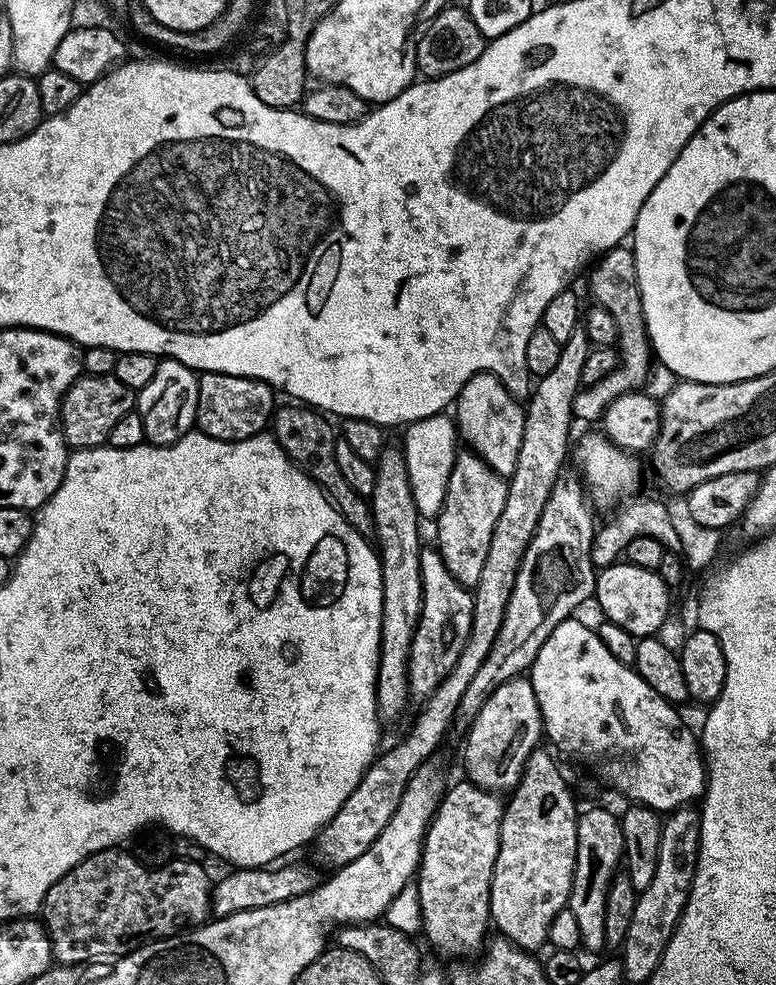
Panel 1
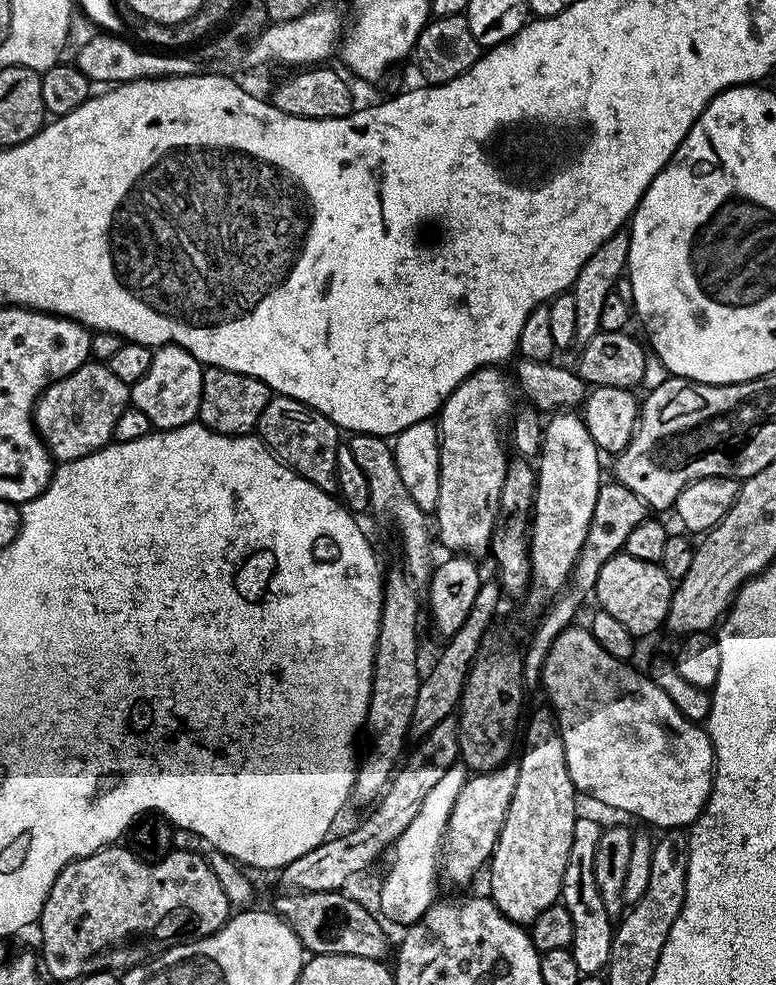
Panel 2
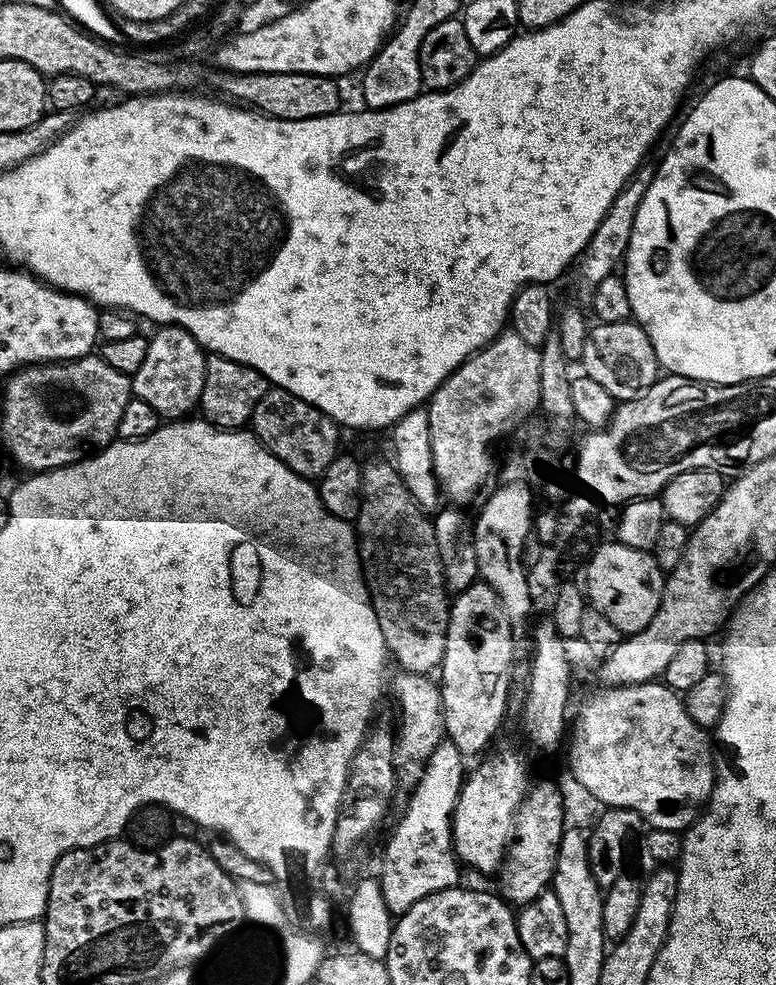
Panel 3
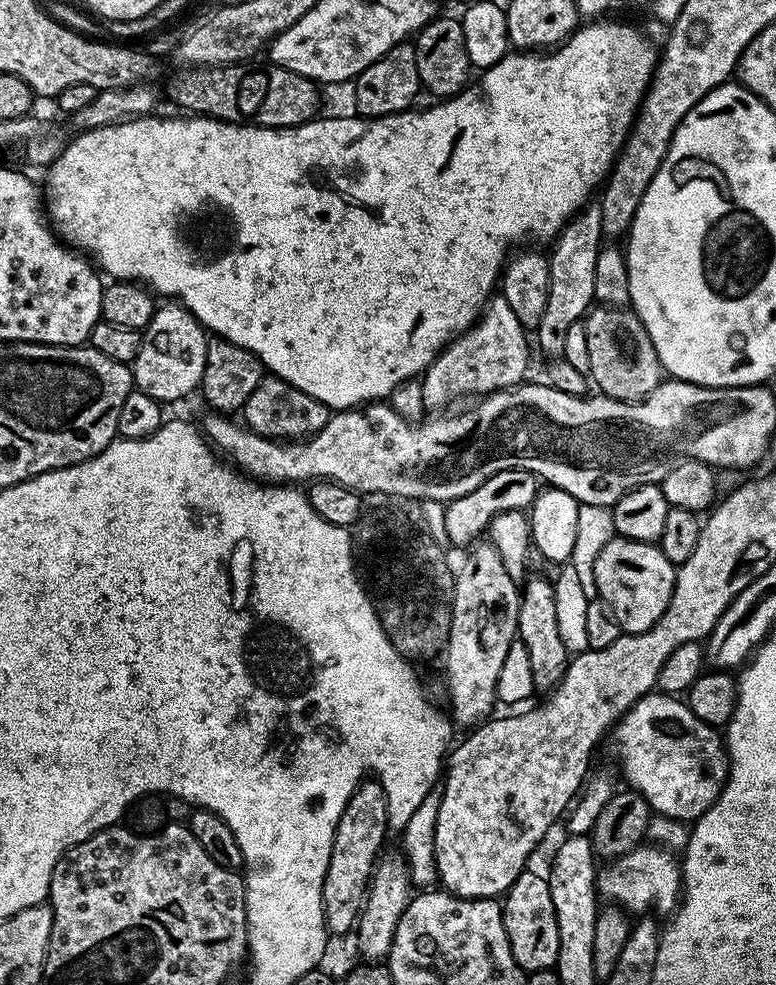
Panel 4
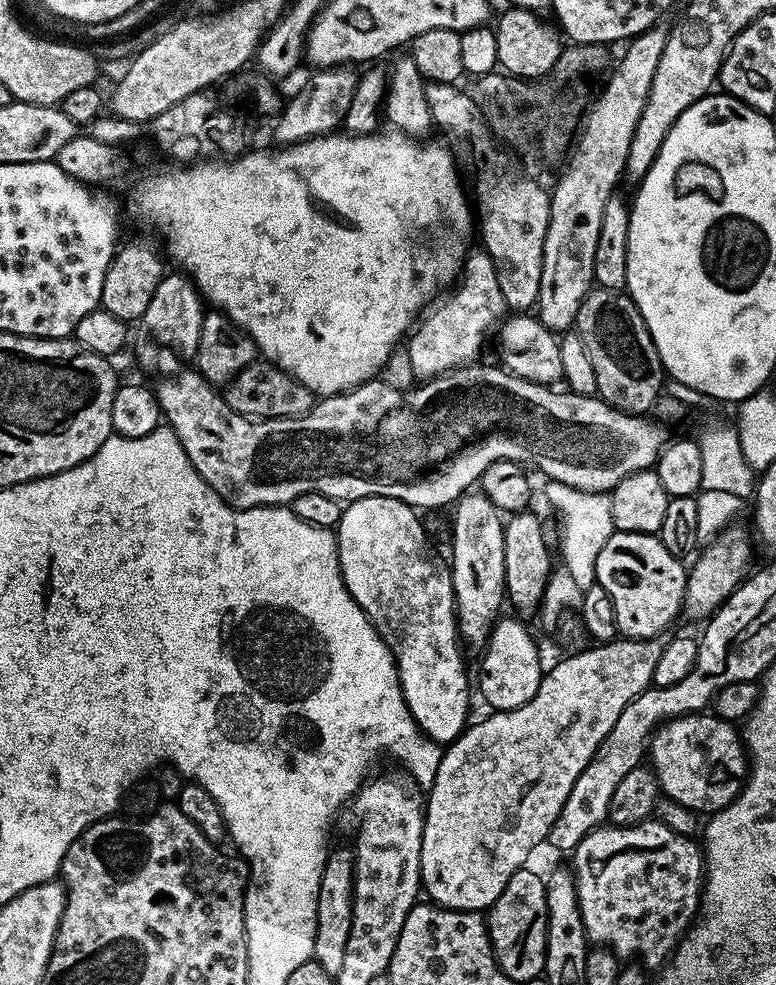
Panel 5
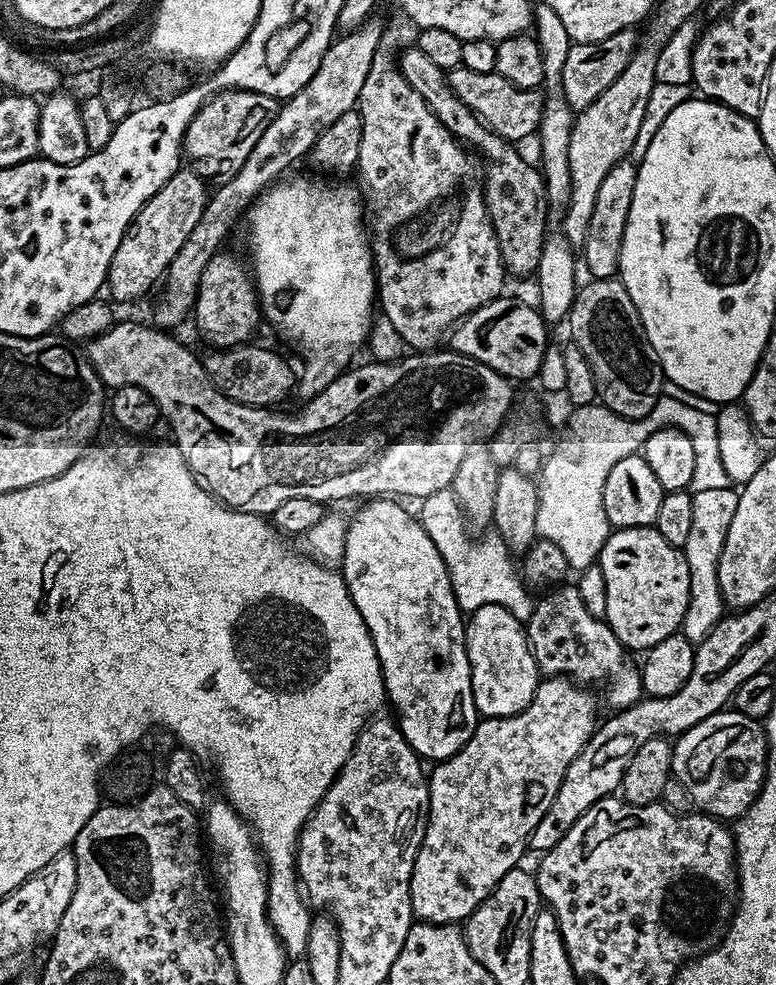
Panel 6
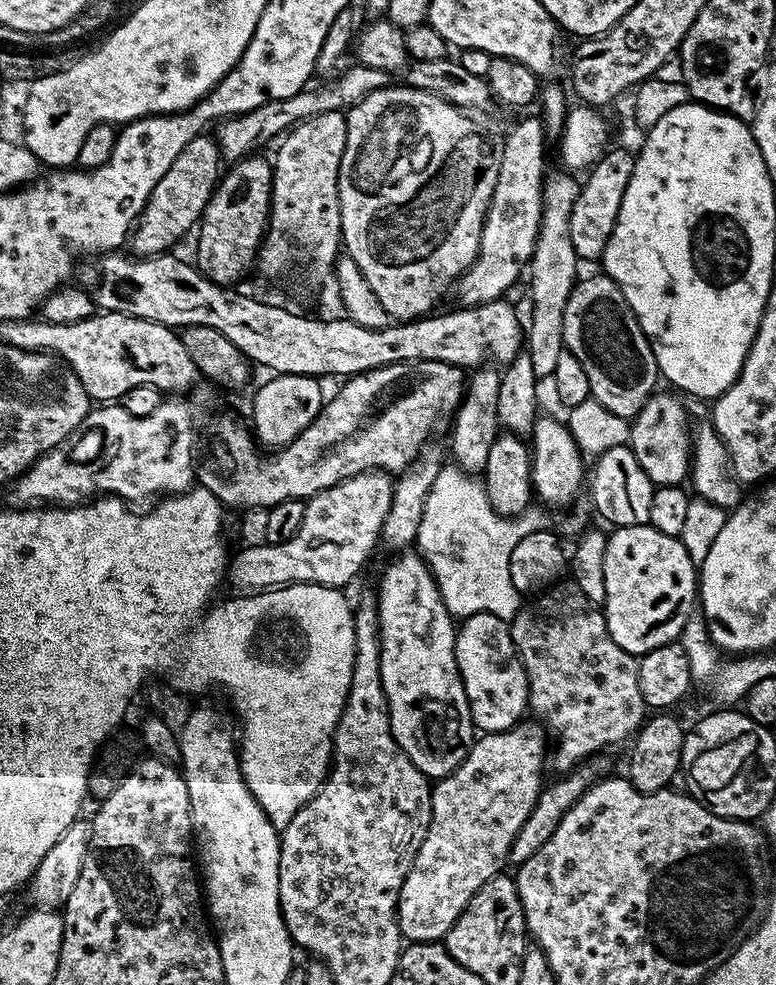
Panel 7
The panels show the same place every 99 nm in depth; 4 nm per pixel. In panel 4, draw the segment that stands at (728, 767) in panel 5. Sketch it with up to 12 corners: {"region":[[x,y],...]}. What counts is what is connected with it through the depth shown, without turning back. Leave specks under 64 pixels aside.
{"region":[[653,690],[610,732],[653,813],[695,822],[728,780],[717,729]]}

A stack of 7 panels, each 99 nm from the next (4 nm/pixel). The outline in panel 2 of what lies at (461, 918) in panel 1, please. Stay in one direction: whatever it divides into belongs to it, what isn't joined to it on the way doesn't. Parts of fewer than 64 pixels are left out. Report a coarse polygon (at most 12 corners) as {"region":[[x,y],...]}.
{"region":[[519,763],[467,777],[444,834],[444,880],[491,860]]}

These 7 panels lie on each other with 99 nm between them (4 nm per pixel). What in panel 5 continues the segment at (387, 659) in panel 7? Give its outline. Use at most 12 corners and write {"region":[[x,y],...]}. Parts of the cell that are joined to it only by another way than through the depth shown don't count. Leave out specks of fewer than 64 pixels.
{"region":[[343,505],[346,590],[420,731],[468,717],[452,569],[417,509]]}

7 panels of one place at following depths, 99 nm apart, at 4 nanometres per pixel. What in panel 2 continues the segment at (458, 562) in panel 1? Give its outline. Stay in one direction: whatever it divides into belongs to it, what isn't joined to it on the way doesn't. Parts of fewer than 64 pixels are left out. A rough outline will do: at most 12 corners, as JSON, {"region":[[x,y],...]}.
{"region":[[499,367],[438,413],[439,547],[487,557],[510,456]]}

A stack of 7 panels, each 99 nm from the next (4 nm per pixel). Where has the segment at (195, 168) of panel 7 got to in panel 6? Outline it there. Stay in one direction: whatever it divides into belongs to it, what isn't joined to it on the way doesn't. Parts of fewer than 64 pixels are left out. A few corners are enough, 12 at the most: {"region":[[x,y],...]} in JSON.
{"region":[[191,167],[138,210],[106,292],[136,300],[163,281],[209,195]]}

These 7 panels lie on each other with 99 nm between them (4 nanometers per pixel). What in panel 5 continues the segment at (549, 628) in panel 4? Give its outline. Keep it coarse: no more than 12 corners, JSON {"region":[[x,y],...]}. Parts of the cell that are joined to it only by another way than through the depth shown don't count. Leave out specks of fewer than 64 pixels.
{"region":[[532,510],[504,520],[504,591],[534,613],[554,569]]}

